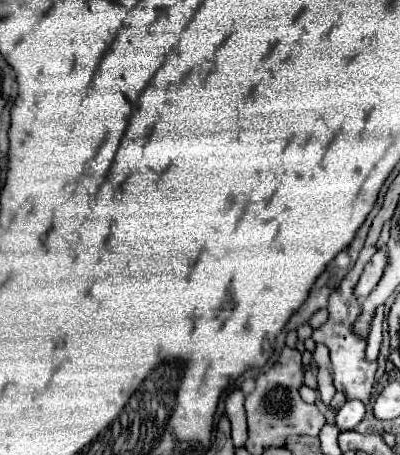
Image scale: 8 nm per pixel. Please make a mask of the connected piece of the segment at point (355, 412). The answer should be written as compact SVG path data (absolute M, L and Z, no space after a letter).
M347 401L339 411L337 411L337 427L341 431L353 429L357 423L361 423L365 415L365 405L361 401Z

